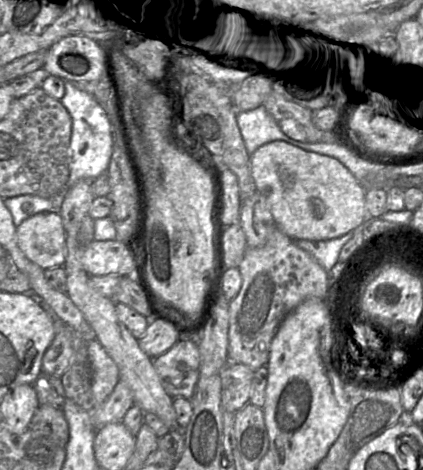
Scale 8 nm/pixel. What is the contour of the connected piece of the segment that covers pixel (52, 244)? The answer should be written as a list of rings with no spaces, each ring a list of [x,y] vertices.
[[[35,215],[17,228],[16,236],[18,246],[25,256],[42,270],[64,267],[66,230],[61,215]]]

